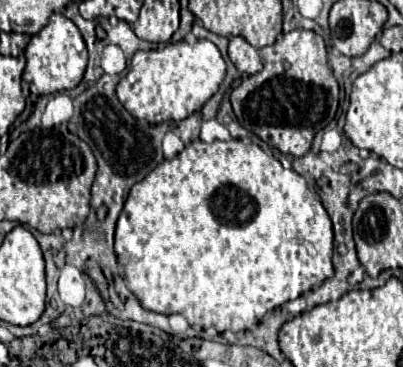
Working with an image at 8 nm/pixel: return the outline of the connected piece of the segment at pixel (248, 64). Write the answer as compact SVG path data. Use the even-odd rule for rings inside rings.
M230 37L228 57L244 77L254 75L254 73L258 73L262 69L258 49L254 49L244 37Z

